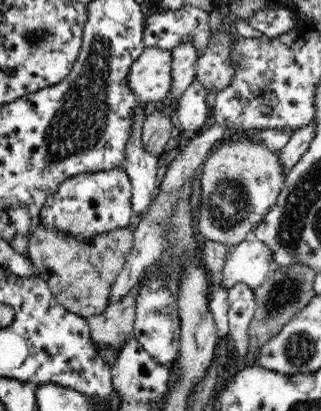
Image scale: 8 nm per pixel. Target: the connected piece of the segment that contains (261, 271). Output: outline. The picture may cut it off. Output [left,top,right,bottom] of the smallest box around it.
[217,239,275,292]

